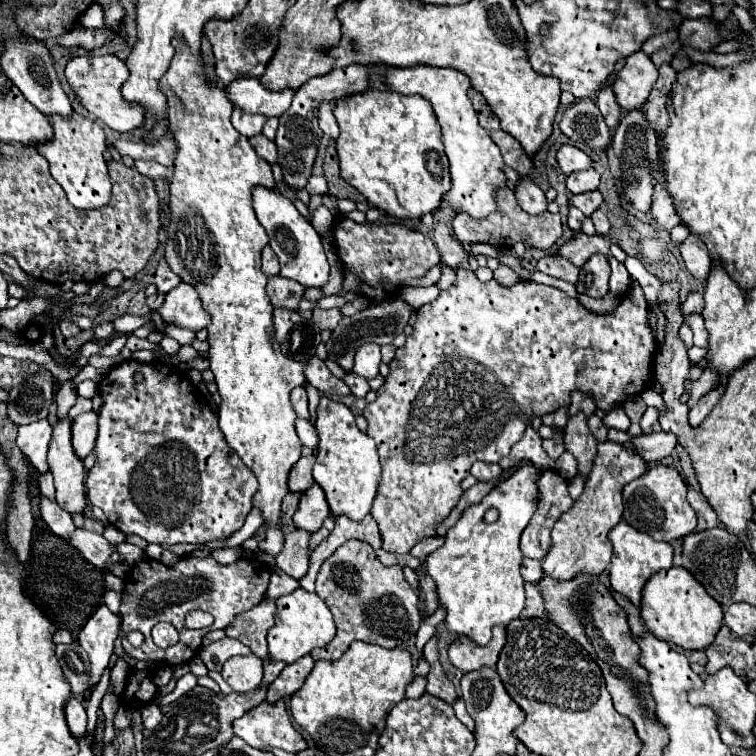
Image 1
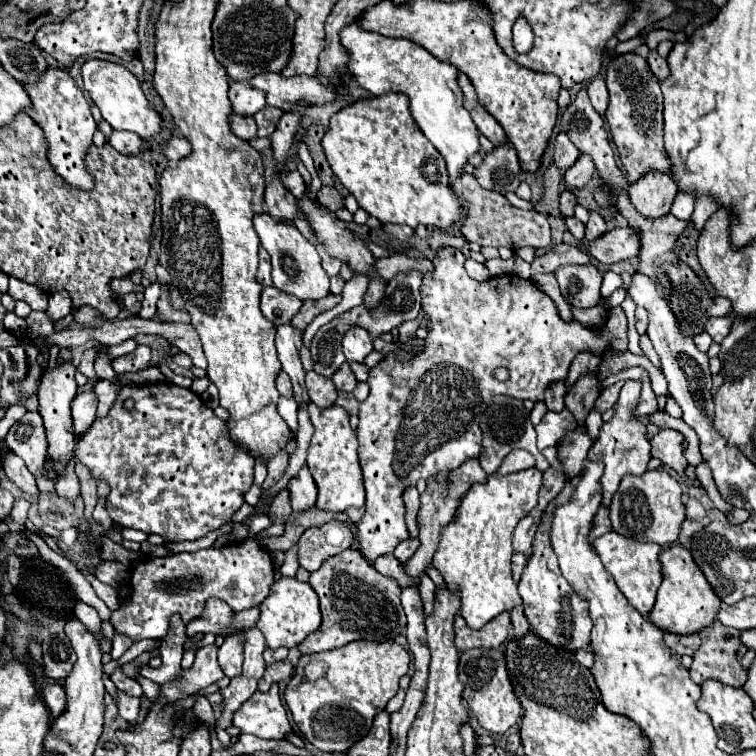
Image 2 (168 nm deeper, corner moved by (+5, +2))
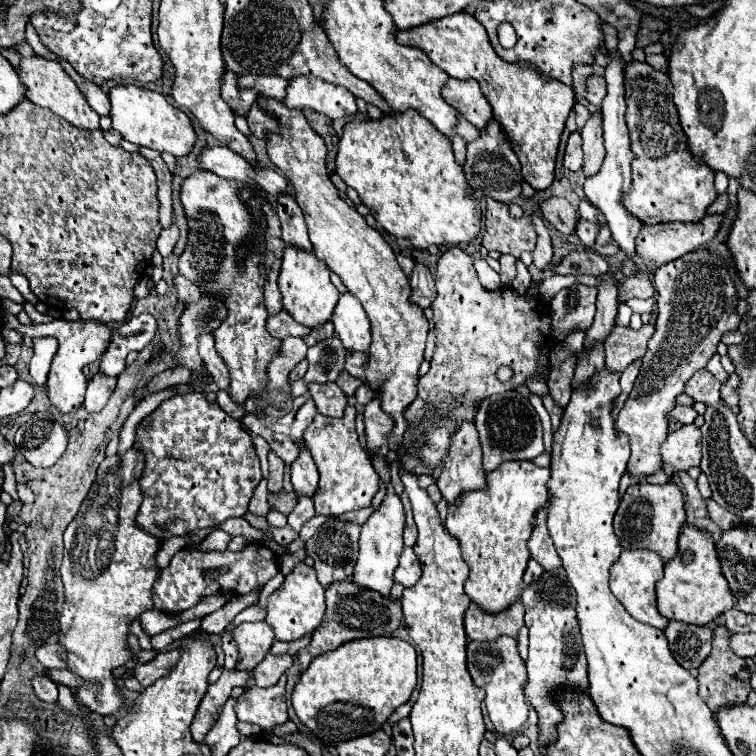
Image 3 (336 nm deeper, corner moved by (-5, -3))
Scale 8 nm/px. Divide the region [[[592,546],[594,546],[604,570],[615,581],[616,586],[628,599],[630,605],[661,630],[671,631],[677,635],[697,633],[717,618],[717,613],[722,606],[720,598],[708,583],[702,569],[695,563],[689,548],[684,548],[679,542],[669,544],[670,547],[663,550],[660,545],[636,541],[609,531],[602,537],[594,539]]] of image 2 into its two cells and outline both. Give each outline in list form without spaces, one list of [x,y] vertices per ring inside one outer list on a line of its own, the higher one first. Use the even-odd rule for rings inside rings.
[[[609,531],[602,537],[594,539],[592,546],[594,546],[604,570],[615,581],[616,586],[622,592],[622,595],[628,599],[630,605],[638,610],[643,617],[649,616],[656,600],[658,587],[662,581],[658,557],[663,551],[663,547],[654,543],[636,541],[614,533],[614,531]]]
[[[679,542],[669,546],[658,557],[662,581],[657,590],[652,612],[647,619],[661,630],[671,631],[677,635],[697,633],[717,618],[722,604],[702,569],[695,563],[689,548],[684,548]]]

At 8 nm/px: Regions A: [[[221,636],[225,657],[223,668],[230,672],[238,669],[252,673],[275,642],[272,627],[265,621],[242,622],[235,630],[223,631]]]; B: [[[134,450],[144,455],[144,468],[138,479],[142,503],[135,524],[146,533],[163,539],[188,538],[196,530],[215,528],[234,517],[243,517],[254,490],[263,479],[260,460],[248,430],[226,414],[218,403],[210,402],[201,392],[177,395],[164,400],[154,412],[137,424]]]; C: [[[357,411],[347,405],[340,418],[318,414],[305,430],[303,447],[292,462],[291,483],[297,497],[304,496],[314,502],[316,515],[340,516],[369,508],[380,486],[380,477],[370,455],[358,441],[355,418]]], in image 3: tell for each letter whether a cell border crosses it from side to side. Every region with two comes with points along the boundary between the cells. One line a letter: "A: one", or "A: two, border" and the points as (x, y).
A: two, border (233, 630), (233, 641), (237, 651), (236, 668)
B: one
C: two, border (305, 446), (318, 472), (318, 483), (311, 498)

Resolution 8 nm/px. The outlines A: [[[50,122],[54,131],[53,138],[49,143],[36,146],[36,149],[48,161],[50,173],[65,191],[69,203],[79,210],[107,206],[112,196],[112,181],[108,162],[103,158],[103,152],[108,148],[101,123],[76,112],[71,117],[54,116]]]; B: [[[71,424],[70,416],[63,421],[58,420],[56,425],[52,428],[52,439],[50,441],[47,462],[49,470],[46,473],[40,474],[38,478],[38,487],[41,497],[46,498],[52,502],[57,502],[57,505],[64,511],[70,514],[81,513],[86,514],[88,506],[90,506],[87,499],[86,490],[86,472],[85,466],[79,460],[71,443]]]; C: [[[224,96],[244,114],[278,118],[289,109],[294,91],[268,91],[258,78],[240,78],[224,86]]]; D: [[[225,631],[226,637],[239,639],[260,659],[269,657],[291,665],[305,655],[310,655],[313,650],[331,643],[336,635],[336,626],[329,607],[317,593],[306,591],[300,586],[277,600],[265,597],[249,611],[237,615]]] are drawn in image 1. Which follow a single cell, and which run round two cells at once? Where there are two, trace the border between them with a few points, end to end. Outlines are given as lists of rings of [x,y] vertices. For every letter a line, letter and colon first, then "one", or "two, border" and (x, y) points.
A: one
B: two, border (49, 469), (53, 477), (56, 501)
C: one
D: two, border (276, 600), (277, 609), (274, 616), (274, 624), (267, 632), (265, 638), (268, 656)

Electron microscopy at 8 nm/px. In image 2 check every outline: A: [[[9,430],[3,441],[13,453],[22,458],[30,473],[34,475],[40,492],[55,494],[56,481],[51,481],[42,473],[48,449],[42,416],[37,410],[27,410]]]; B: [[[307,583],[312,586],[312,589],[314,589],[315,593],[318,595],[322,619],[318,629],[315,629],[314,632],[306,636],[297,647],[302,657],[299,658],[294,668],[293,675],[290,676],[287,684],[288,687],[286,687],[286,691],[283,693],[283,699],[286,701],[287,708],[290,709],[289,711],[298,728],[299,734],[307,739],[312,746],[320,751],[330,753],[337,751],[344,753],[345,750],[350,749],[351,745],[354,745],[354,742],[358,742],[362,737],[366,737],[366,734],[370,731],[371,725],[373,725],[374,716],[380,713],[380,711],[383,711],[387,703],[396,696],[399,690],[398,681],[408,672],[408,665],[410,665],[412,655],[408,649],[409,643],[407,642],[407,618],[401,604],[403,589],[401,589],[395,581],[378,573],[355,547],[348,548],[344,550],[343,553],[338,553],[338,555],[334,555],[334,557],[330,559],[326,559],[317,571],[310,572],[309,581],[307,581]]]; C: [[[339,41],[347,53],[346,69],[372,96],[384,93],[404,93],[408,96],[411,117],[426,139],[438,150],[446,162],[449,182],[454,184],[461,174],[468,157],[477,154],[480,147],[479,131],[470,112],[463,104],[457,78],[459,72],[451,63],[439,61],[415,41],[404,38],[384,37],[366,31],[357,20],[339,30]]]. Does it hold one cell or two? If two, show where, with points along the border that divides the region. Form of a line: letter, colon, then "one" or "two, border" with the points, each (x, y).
A: one
B: two, border (407, 649), (398, 642), (359, 639), (328, 650), (319, 650), (302, 655)
C: one

